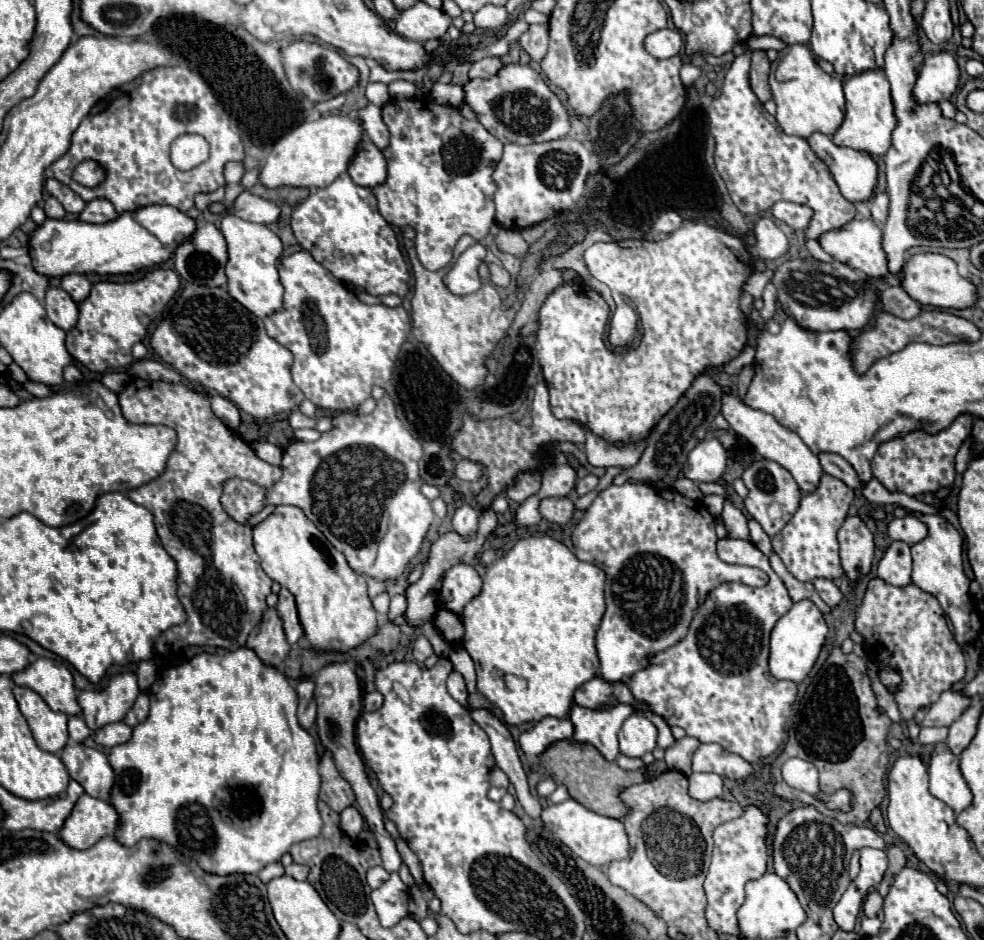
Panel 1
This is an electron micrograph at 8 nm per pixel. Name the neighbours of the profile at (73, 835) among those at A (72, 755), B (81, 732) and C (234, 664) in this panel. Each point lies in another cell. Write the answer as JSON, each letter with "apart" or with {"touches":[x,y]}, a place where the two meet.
{"A":{"touches":[95,797]},"B":"apart","C":{"touches":[117,814]}}

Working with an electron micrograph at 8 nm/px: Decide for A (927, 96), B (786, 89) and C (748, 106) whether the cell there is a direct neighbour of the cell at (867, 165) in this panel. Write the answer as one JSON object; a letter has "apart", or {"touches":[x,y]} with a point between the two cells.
{"A":"apart","B":{"touches":[819,132]},"C":{"touches":[830,173]}}

